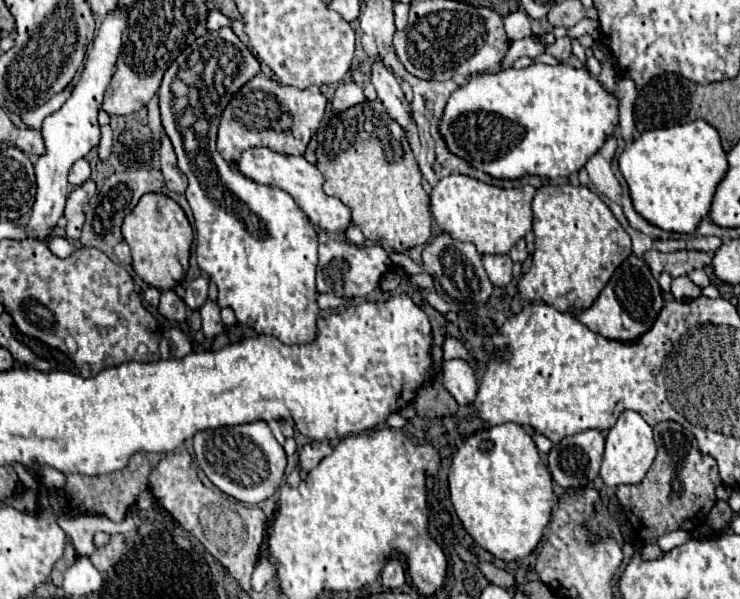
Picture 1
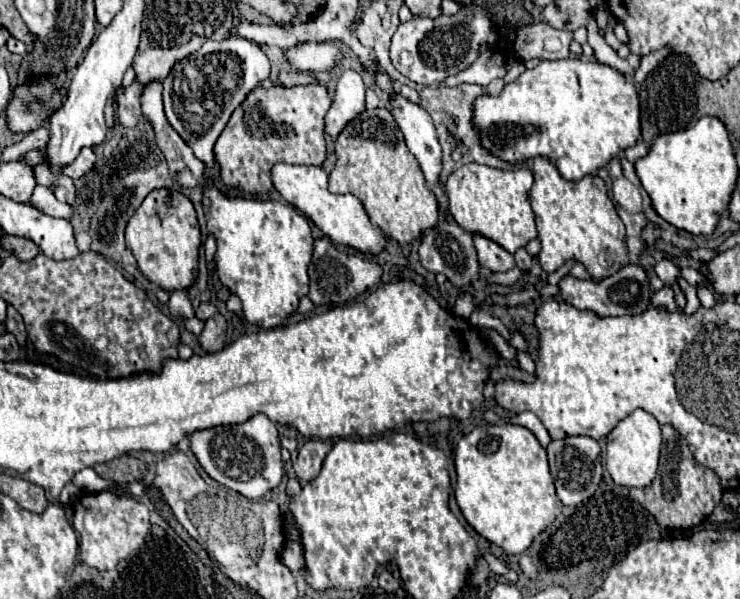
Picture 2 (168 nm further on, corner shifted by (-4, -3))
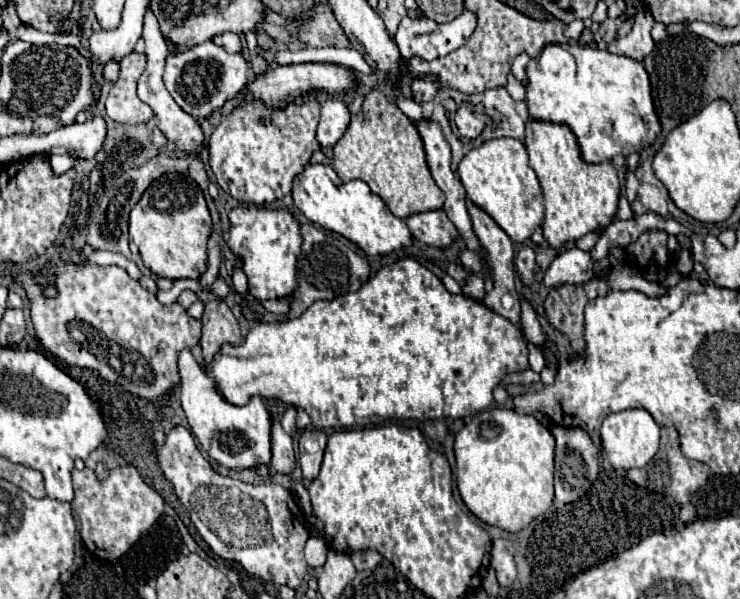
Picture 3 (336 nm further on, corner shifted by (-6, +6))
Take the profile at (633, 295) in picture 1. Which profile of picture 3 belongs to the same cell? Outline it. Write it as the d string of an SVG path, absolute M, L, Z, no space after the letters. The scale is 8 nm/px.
M571 247L551 261L549 271L543 277L543 285L547 289L553 289L565 283L585 285L587 281L593 281L593 279L603 279L609 283L609 273L611 269L603 269L601 275L595 275L595 267L589 261L589 253L577 247Z

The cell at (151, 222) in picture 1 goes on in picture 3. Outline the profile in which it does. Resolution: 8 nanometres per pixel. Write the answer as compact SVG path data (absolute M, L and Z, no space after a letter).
M177 173L155 179L129 215L129 235L139 247L143 265L157 277L199 279L207 269L207 241L211 217L203 191Z

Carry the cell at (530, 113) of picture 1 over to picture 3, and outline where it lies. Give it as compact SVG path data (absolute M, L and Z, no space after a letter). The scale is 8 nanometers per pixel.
M547 45L539 57L533 57L525 69L527 87L525 87L525 103L529 109L529 117L545 123L567 125L577 137L581 157L587 163L611 161L615 155L631 155L651 145L661 131L659 119L655 115L649 75L643 63L613 55L609 51L599 51L581 45Z

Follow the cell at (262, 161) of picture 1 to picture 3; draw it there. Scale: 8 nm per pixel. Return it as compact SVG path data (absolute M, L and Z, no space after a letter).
M307 163L293 179L293 203L311 223L343 235L357 243L367 255L387 255L411 245L411 231L405 221L397 219L377 195L371 195L367 183L349 181L343 185L331 165Z

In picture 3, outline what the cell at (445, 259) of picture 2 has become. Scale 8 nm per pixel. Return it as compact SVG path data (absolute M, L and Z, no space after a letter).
M427 211L427 213L417 213L405 219L411 235L431 247L451 247L455 239L461 239L457 227L449 221L445 211Z

